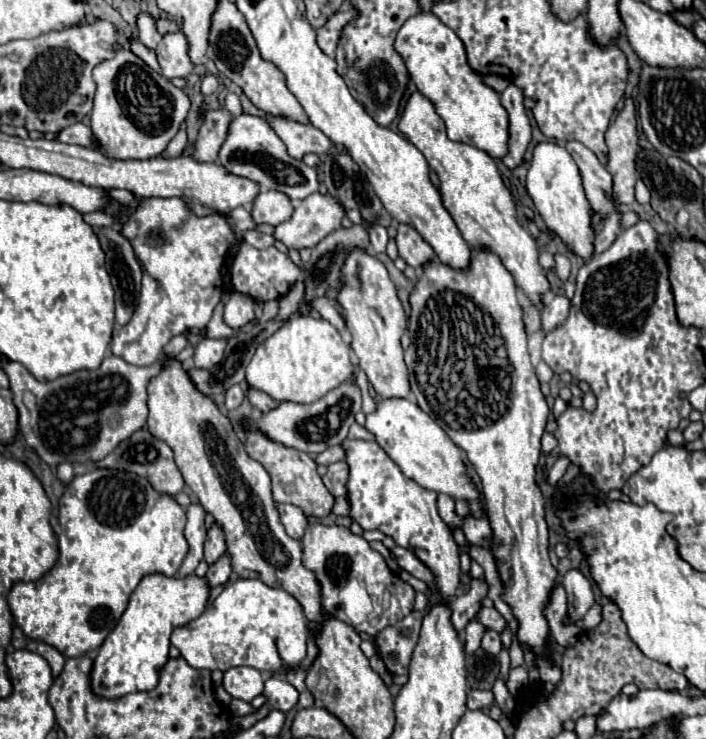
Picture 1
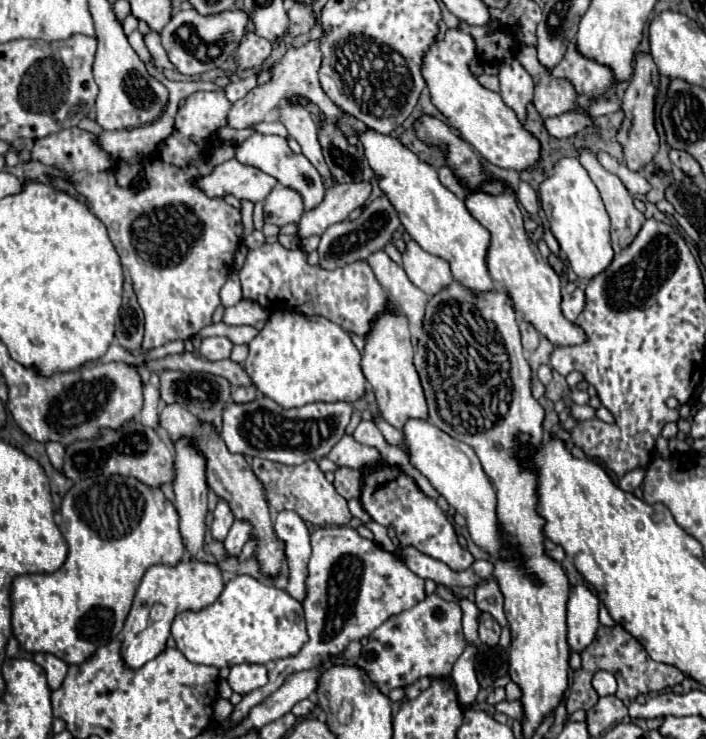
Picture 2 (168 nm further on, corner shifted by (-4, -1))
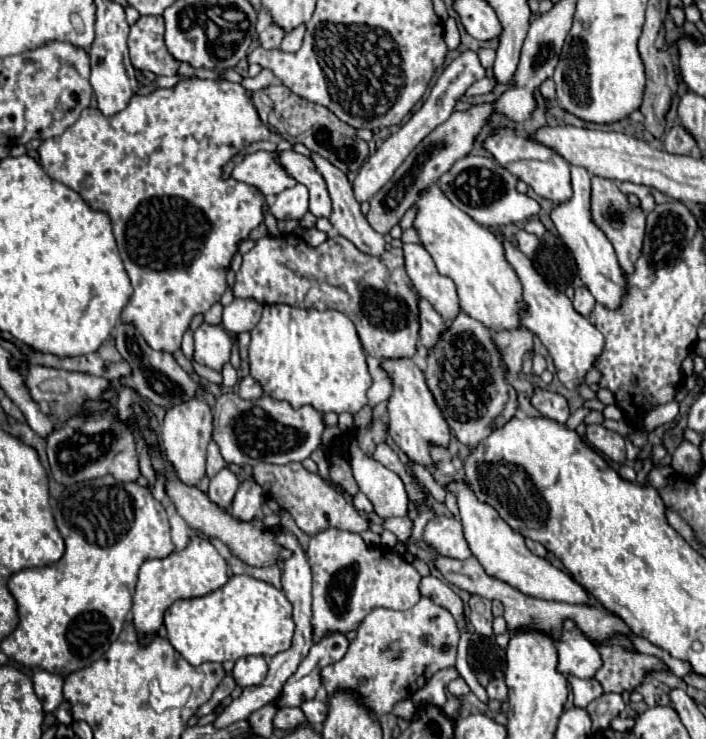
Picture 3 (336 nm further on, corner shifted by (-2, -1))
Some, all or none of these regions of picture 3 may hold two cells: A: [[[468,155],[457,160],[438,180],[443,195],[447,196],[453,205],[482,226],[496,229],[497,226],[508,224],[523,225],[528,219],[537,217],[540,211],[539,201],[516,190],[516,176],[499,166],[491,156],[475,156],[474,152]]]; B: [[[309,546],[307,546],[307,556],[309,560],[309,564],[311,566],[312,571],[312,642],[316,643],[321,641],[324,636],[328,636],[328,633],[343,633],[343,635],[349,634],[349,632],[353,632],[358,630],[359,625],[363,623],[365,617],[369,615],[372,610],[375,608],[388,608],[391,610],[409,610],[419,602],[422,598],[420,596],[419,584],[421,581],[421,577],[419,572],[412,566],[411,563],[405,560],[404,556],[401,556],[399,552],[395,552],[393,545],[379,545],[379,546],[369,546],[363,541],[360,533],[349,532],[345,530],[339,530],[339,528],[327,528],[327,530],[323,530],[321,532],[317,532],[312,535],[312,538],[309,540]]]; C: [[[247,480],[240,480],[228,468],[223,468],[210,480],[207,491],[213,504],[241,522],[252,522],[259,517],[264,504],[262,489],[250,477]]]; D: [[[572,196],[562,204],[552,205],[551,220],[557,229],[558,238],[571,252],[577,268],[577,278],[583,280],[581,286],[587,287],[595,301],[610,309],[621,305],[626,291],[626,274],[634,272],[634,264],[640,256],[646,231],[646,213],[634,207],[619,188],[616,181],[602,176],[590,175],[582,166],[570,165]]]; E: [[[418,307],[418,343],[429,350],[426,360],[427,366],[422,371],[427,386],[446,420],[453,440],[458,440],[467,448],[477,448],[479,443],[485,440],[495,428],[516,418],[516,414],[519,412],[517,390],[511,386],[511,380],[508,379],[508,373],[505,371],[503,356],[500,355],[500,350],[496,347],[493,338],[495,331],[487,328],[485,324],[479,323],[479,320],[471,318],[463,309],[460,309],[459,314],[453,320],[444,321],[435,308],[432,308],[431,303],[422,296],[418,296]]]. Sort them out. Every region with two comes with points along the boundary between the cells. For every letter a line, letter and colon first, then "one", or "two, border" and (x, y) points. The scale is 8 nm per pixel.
A: one
B: one
C: two, border (241, 480), (231, 500), (230, 511)
D: two, border (592, 175), (590, 178), (591, 218), (609, 240), (614, 249), (618, 265), (625, 274)
E: two, border (446, 321), (445, 327), (437, 341), (427, 348)

